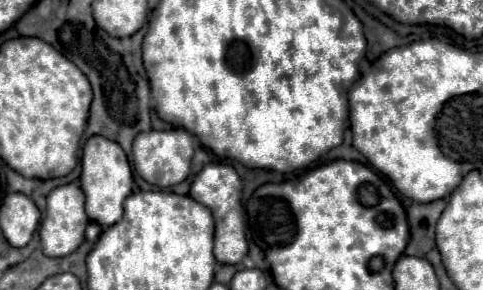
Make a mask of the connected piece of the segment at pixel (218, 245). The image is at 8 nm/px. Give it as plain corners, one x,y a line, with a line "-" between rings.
207,163
201,173
195,175
191,183
189,197
211,209
215,219
215,259
219,263
239,263
247,253
247,239
243,227
243,207
241,207
241,179
237,171
227,163

